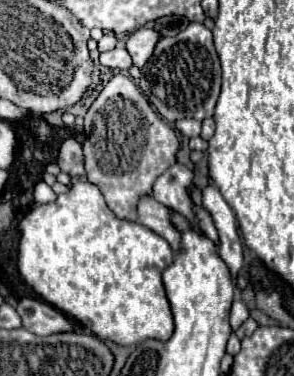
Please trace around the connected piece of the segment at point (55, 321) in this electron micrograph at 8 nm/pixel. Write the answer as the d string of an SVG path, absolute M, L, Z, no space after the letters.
M24 297L18 303L16 311L22 317L24 329L32 331L34 335L54 335L54 333L74 331L72 321L46 301L38 301L34 297Z

